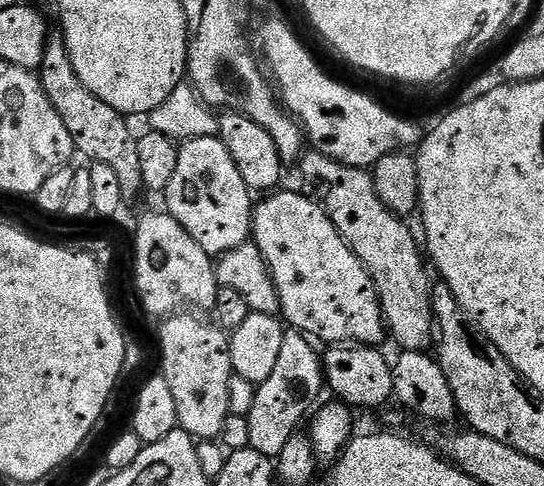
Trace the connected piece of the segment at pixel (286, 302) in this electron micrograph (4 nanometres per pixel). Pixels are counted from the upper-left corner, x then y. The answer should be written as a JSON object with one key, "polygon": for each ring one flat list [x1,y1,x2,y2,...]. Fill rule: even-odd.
{"polygon":[[282,190,259,198,262,199,259,203,257,200,252,224,252,241,260,249,270,276,274,278,281,318,293,330,302,332,314,341,323,339,326,345,381,344,382,335,384,339,387,330,372,277,356,253,352,253,352,249,344,242,321,202,315,201,309,194,297,195,294,191]]}

